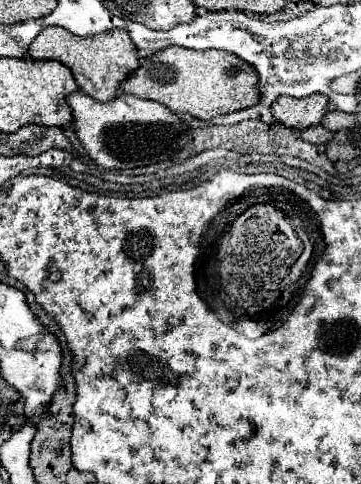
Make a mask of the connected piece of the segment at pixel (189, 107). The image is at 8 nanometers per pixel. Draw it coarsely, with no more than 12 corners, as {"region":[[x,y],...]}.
{"region":[[163,48],[121,90],[199,120],[259,102],[225,50]]}

